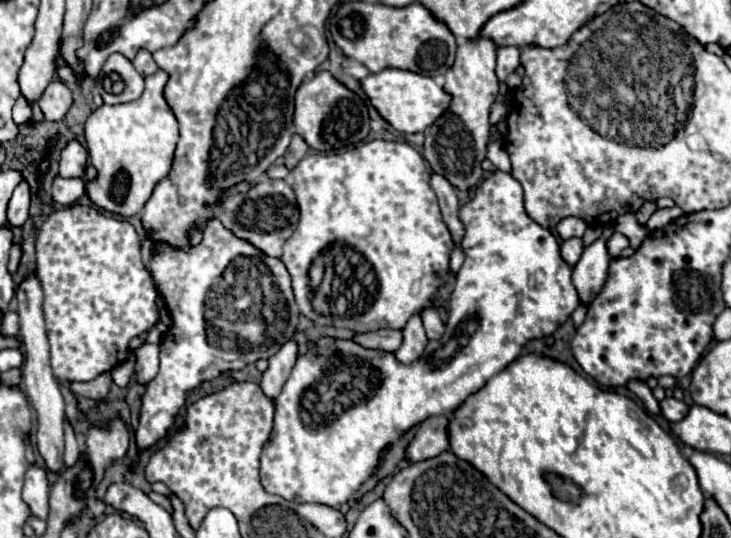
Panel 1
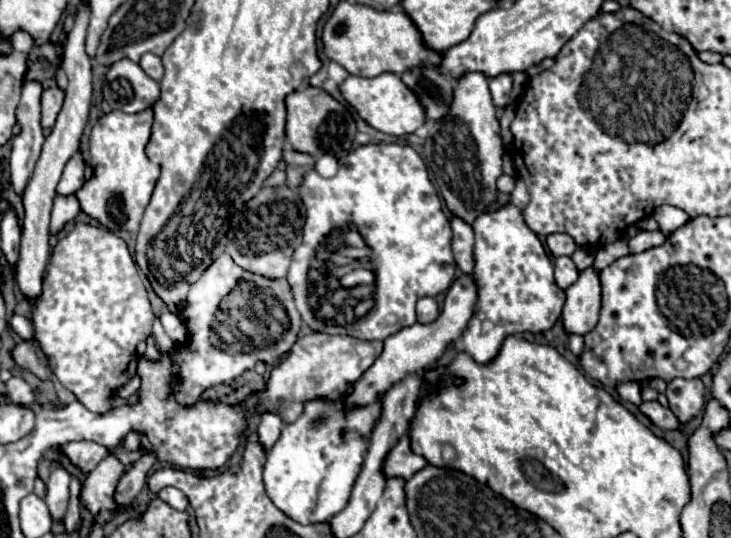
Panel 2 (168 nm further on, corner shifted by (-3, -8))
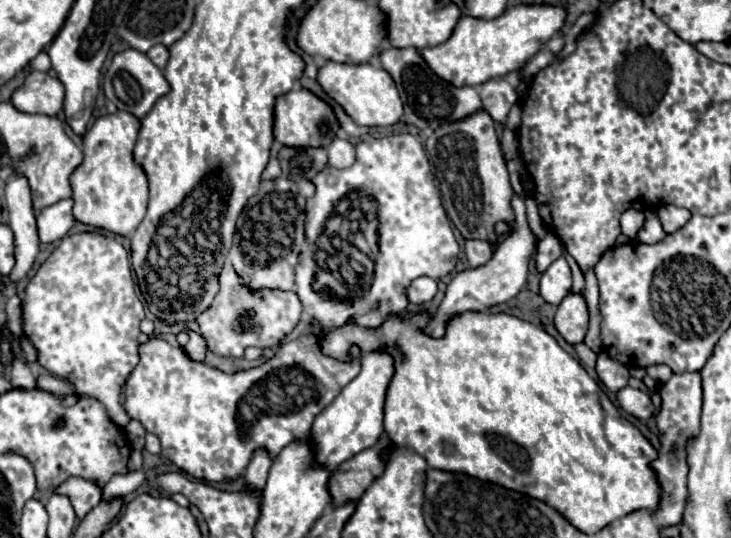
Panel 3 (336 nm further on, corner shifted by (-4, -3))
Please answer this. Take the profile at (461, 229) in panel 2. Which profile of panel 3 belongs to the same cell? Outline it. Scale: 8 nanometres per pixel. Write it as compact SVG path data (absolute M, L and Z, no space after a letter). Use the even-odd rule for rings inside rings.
M466 241L466 257L470 267L482 267L492 259L492 247L484 241Z

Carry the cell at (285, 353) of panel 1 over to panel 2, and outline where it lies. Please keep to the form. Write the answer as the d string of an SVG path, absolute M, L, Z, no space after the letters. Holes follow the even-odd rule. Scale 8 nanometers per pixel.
M263 412L259 416L259 440L263 442L265 448L271 448L273 442L279 438L279 432L281 432L281 426L283 426L283 420L277 412Z

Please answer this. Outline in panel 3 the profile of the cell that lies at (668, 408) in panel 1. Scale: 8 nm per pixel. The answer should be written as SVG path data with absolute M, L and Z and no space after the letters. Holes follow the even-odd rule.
M622 387L622 389L616 393L616 397L618 397L620 407L622 407L626 413L638 417L638 419L648 419L648 417L654 415L654 405L652 405L648 393L640 391L640 389Z

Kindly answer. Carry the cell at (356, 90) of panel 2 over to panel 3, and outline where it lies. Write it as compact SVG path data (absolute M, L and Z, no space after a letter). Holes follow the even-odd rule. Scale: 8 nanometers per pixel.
M326 61L318 69L316 81L322 87L322 91L328 97L332 97L356 125L388 127L398 123L398 119L402 117L402 101L396 91L396 85L392 77L388 77L388 73L384 73L384 69L380 69L378 65L372 63L350 65L350 63Z

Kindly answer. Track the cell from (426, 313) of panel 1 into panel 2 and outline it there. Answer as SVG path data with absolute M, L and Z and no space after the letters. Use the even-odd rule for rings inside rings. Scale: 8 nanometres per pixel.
M421 298L417 302L417 322L421 324L431 324L439 318L439 308L435 298Z

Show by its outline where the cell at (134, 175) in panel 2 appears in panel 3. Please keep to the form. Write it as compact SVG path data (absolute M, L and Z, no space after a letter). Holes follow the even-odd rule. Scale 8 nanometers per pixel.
M118 111L96 119L92 129L84 135L84 159L70 175L74 199L72 215L76 221L122 237L130 237L130 233L136 231L148 205L148 179L132 159L138 129L140 121L136 117Z

